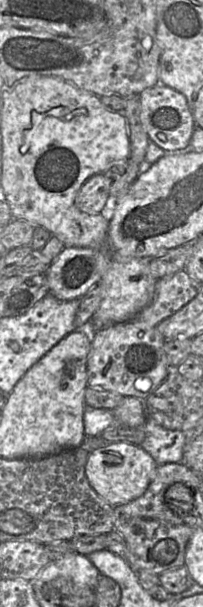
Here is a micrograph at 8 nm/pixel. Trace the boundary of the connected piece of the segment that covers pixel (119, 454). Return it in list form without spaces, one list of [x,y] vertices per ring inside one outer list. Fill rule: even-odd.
[[[110,442],[89,454],[86,476],[90,485],[113,507],[135,500],[148,488],[158,464],[140,445]]]

